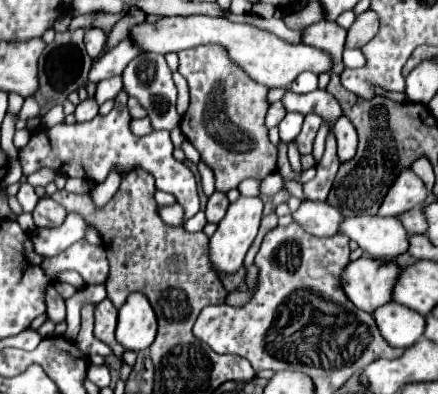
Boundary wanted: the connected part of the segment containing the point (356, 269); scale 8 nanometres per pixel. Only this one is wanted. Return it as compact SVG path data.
M360 257L344 267L340 285L358 309L372 313L378 305L390 303L390 285L394 285L398 269L392 261Z

